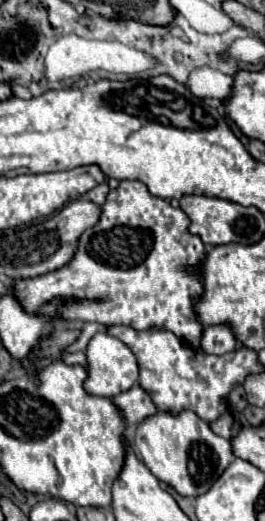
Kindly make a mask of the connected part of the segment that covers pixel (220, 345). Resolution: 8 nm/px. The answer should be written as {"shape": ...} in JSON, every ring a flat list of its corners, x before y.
{"shape":[[227,324,207,326,203,332,201,350,207,354,223,354,235,350,235,332]]}

